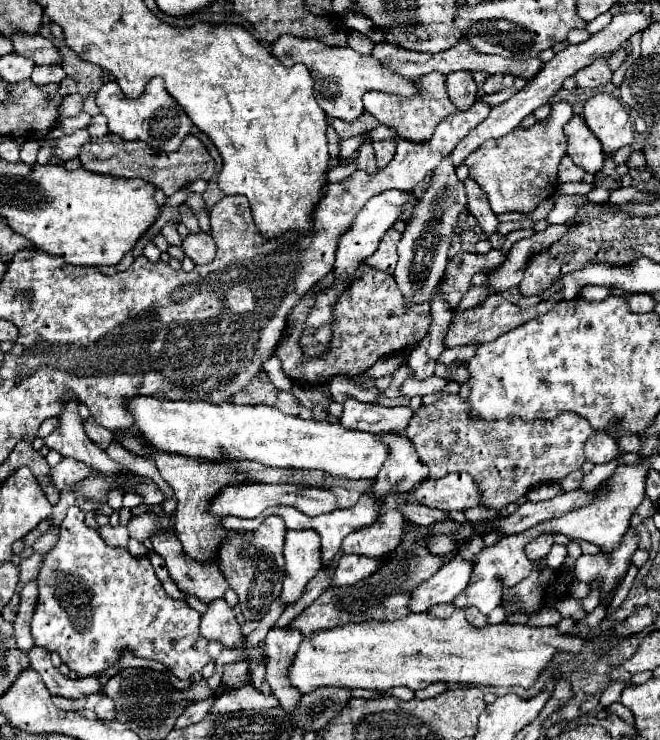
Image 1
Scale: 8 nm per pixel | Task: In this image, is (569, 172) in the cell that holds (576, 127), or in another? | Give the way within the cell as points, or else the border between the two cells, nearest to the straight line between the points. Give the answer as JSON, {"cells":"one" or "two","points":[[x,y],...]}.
{"cells":"two","points":[[567,155],[574,161],[574,164],[576,164],[576,166],[583,168],[583,171],[586,171],[587,173]]}

